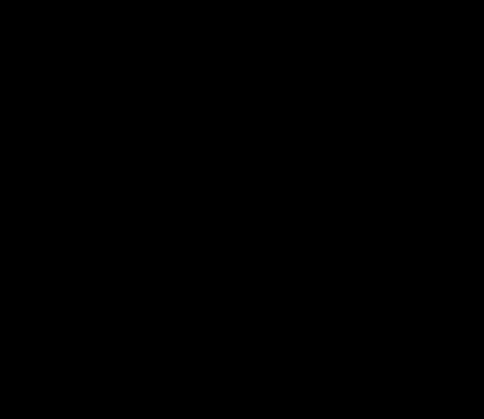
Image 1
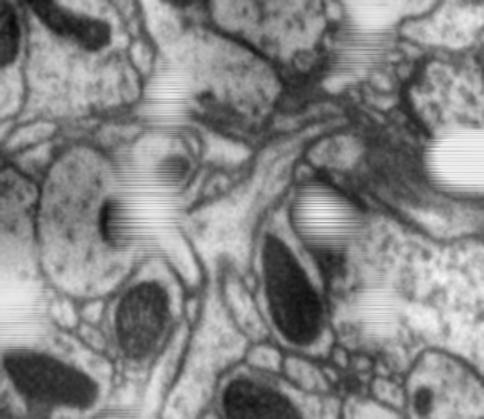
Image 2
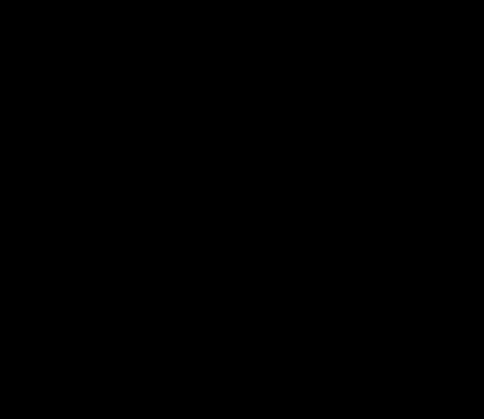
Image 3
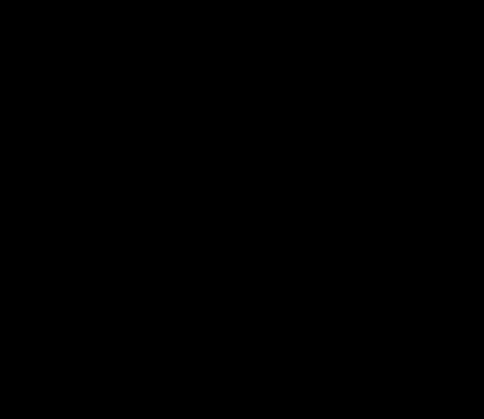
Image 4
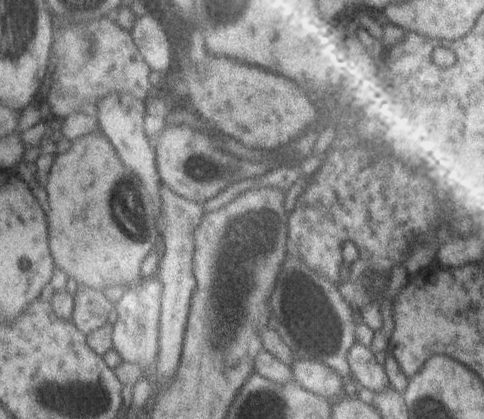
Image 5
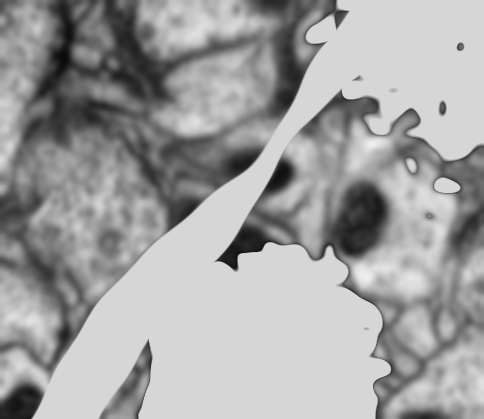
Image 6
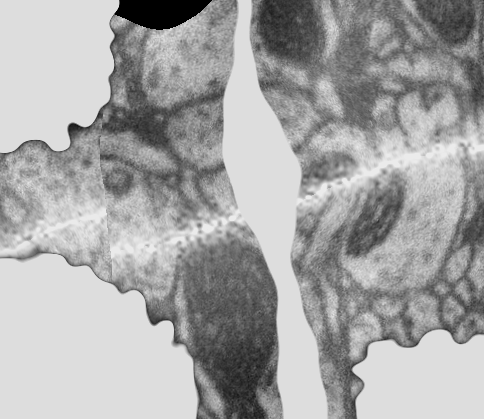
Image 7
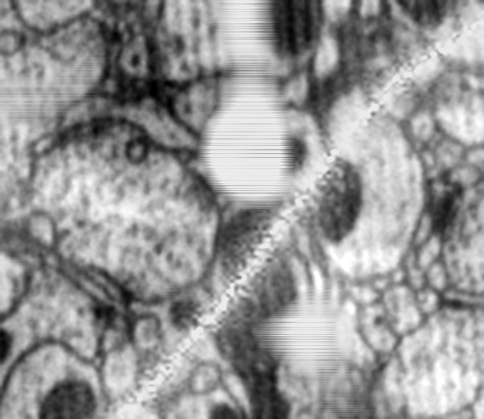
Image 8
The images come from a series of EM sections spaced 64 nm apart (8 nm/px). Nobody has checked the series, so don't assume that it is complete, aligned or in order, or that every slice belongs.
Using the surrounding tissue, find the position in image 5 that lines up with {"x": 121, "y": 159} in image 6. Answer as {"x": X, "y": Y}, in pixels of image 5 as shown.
{"x": 332, "y": 172}

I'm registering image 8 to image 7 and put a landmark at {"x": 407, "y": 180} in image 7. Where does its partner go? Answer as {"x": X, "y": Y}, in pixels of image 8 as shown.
{"x": 367, "y": 177}

